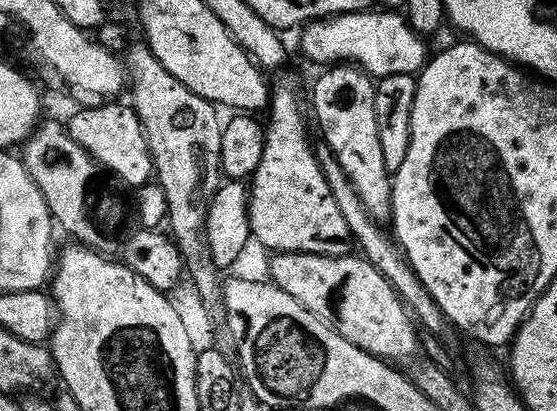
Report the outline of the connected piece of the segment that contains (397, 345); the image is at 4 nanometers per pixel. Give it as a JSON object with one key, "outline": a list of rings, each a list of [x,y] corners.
{"outline":[[[275,253],[268,263],[270,273],[270,284],[275,285],[281,291],[293,295],[301,307],[313,311],[325,323],[329,323],[338,333],[345,335],[349,343],[369,351],[374,357],[381,357],[388,363],[403,363],[416,356],[421,345],[420,334],[415,334],[417,330],[416,322],[413,320],[403,301],[400,300],[395,289],[369,263],[362,255],[344,255],[342,257],[326,257],[316,253]]]}

